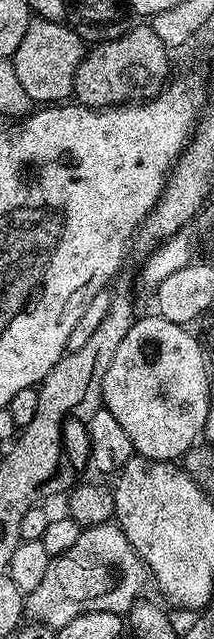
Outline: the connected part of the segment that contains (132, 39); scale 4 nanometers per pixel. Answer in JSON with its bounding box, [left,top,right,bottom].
[73,24,171,110]

